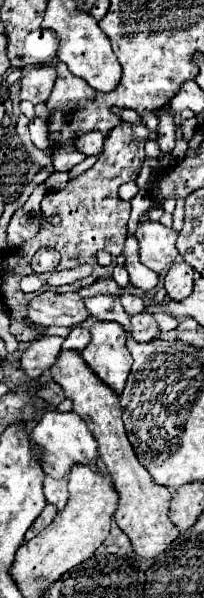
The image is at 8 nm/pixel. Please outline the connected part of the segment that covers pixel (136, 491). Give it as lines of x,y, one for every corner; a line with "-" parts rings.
64,350
58,356
56,364
50,368
50,372
52,380
62,386
66,398
74,404
74,412
88,424
98,442
100,460
106,464
108,476
112,478
112,484
118,492
118,508
114,512
116,524
130,538
138,556
156,558
178,536
178,528
168,520
168,500
172,498
172,494
168,488
156,484
150,472
138,462
126,438
118,396
112,394
112,390
106,384
96,380
96,374
90,372
88,364
84,364
78,352

